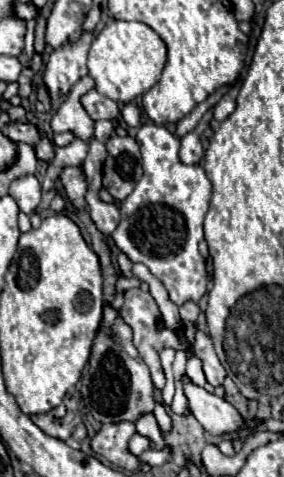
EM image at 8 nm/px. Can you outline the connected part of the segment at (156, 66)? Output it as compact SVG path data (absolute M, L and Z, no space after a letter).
M109 21L89 47L87 67L99 93L113 101L129 103L159 81L165 61L167 47L151 27L139 21Z

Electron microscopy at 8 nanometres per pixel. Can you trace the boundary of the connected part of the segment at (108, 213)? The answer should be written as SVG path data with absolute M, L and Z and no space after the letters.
M91 175L89 181L89 189L87 189L87 213L91 215L95 227L103 233L103 235L111 235L113 229L119 223L119 209L117 205L105 203L97 197L97 189L101 187L101 175Z

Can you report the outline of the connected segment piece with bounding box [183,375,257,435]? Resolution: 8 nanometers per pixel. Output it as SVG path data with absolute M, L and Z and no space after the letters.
M183 375L183 391L189 403L189 411L211 435L233 433L245 425L253 427L257 423L245 421L231 403L227 403L223 397L217 397L215 393L205 391L203 387L197 387L187 375Z

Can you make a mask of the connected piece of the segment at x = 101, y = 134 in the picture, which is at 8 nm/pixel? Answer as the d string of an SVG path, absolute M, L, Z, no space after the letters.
M99 121L99 123L95 123L95 139L97 141L105 143L111 137L111 133L113 133L113 123L111 121Z

